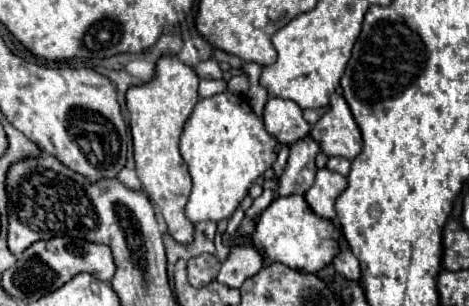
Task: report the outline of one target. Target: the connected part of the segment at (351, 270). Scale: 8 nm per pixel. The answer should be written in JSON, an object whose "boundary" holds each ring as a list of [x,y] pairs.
{"boundary":[[[343,240],[343,244],[339,244],[339,254],[333,258],[331,264],[333,264],[335,270],[337,270],[339,274],[343,274],[345,278],[349,278],[349,280],[357,280],[357,282],[361,280],[359,260],[351,254],[349,246],[345,244],[345,240]]]}

